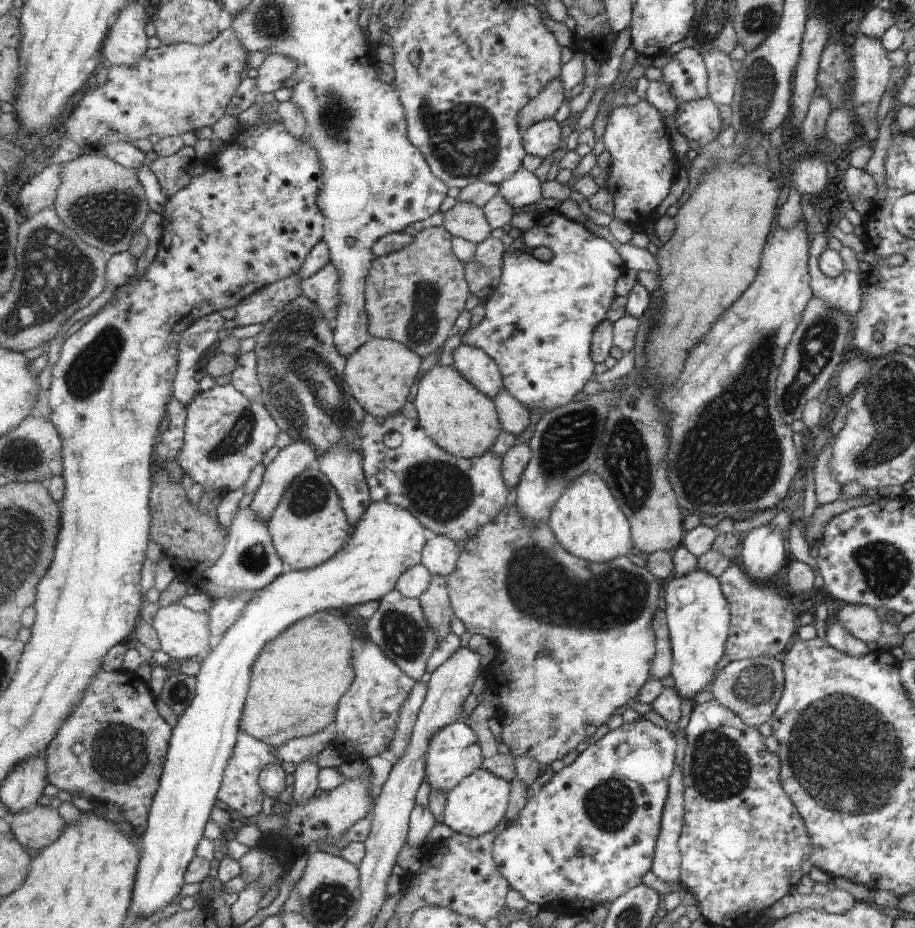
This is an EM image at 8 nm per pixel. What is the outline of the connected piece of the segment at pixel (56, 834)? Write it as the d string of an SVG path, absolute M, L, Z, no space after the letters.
M39 804L22 813L8 813L4 819L25 848L39 852L57 842L68 827L57 809Z

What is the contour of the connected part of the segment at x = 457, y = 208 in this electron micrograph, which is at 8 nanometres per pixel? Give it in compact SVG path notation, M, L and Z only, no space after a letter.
M457 200L455 205L443 213L443 226L453 236L482 243L493 232L484 210L469 202Z

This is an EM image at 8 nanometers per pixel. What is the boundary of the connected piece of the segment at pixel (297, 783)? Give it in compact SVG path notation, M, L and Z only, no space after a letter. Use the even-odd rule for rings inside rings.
M318 755L310 756L296 765L294 774L293 803L306 803L320 788L319 773L322 768L317 764Z

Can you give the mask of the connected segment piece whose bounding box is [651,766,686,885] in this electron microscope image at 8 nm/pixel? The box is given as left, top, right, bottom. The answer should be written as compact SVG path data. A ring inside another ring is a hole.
M677 766L670 778L670 796L661 816L661 830L651 868L656 877L669 884L678 882L681 885L682 854L678 842L685 824L684 790L683 768Z

